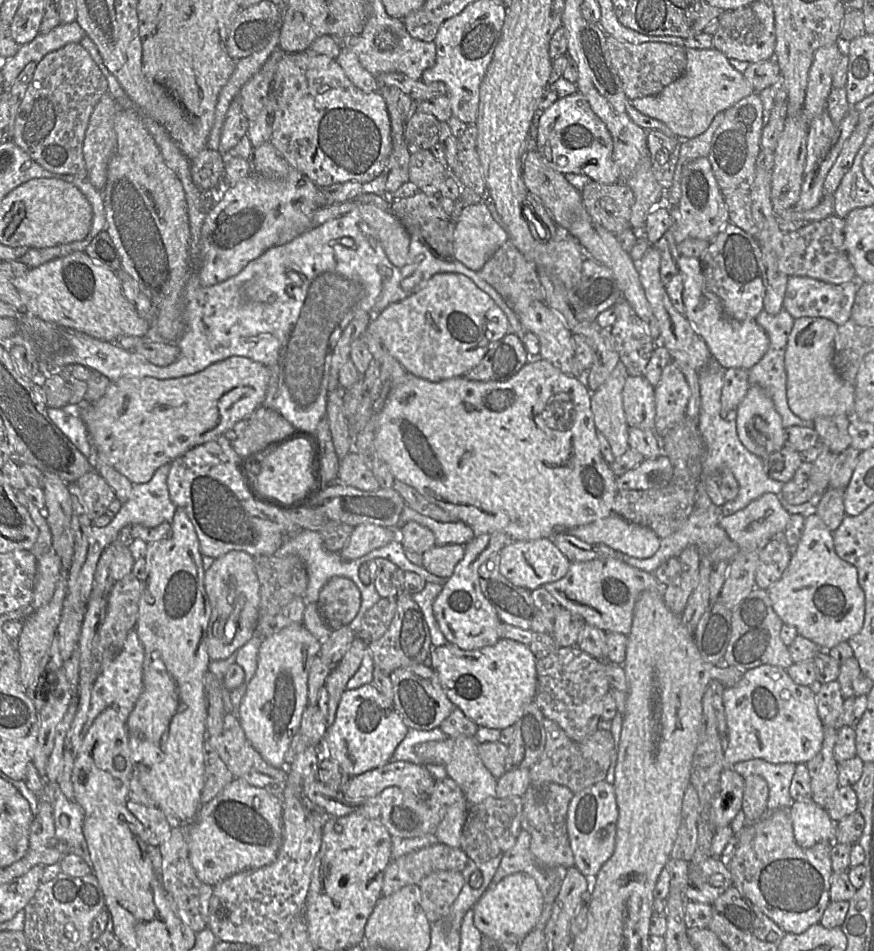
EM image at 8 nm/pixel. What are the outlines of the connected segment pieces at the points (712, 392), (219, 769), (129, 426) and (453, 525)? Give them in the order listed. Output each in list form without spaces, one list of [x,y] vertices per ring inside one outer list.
[[[714,358],[698,371],[701,393],[699,430],[706,446],[700,479],[706,479],[714,472],[720,472],[723,468],[727,468],[732,472],[739,484],[737,496],[721,506],[720,509],[723,516],[736,513],[764,494],[779,494],[785,485],[783,482],[770,478],[765,469],[763,459],[751,453],[740,441],[736,427],[737,409],[727,413],[722,412],[721,394],[726,371]]]
[[[205,742],[204,754],[204,786],[200,797],[201,805],[211,801],[235,777],[230,772],[219,754]]]
[[[231,356],[195,374],[157,379],[122,377],[110,381],[104,394],[94,403],[78,405],[91,445],[131,483],[151,480],[162,465],[171,463],[188,450],[216,439],[262,405],[269,383],[269,371],[262,363],[243,356]]]
[[[405,504],[399,519],[399,526],[407,522],[415,521],[429,528],[436,538],[436,545],[448,544],[467,545],[474,537],[473,529],[466,523],[457,520],[451,522],[441,522],[422,515]]]

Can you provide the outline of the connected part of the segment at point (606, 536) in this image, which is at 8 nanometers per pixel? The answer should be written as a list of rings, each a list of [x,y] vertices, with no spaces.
[[[613,512],[603,519],[575,527],[566,533],[588,544],[603,544],[638,559],[654,555],[661,543],[652,529],[631,523]]]

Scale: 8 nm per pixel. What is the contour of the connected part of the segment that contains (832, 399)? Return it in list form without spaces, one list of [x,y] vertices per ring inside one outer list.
[[[822,317],[795,320],[785,352],[787,402],[790,410],[803,420],[846,414],[854,416],[854,384],[843,380],[833,366],[834,338],[838,325]]]

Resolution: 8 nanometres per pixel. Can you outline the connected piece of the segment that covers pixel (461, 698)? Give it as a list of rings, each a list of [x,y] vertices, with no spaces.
[[[504,638],[492,646],[476,650],[462,650],[448,642],[431,651],[431,666],[455,707],[478,726],[498,730],[514,725],[523,709],[534,701],[536,661],[526,645]]]

